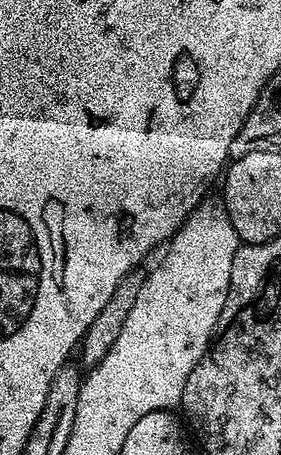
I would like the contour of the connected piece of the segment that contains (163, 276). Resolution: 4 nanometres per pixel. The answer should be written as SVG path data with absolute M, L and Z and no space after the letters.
M208 203L197 204L175 236L167 241L160 265L144 277L142 290L138 290L138 298L134 298L134 307L130 309L130 314L126 314L126 322L122 322L118 340L114 346L110 346L102 362L98 362L83 377L76 399L74 424L88 424L88 420L96 420L96 416L122 416L138 422L138 418L146 418L146 414L172 410L179 405L186 378L190 378L190 370L194 370L212 342L230 286L230 266L242 243L223 203Z

